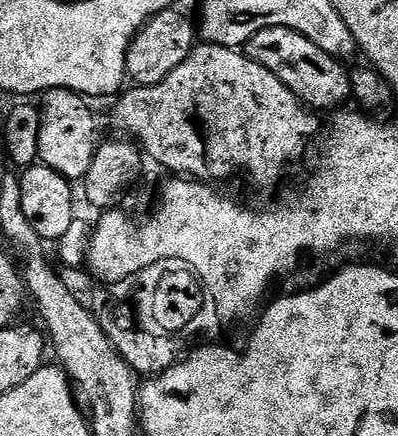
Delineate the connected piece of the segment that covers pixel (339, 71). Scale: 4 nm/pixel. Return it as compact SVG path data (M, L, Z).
M284 27L261 29L261 33L254 35L245 45L245 53L250 59L274 73L304 105L316 112L327 111L330 107L339 107L347 98L349 100L352 98L348 68L340 60L325 53L325 49L317 49L317 45L309 41L309 37L293 29Z

